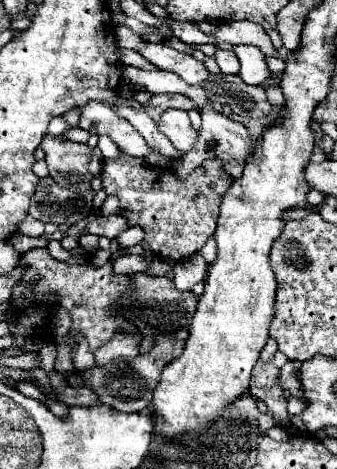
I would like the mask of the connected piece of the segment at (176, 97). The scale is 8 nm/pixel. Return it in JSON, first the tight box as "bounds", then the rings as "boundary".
{"bounds":[145,94,195,120],"boundary":[[[159,94],[159,96],[153,96],[153,100],[147,102],[145,106],[147,106],[147,114],[153,120],[157,120],[169,108],[191,110],[191,108],[195,108],[195,102],[183,94]]]}

